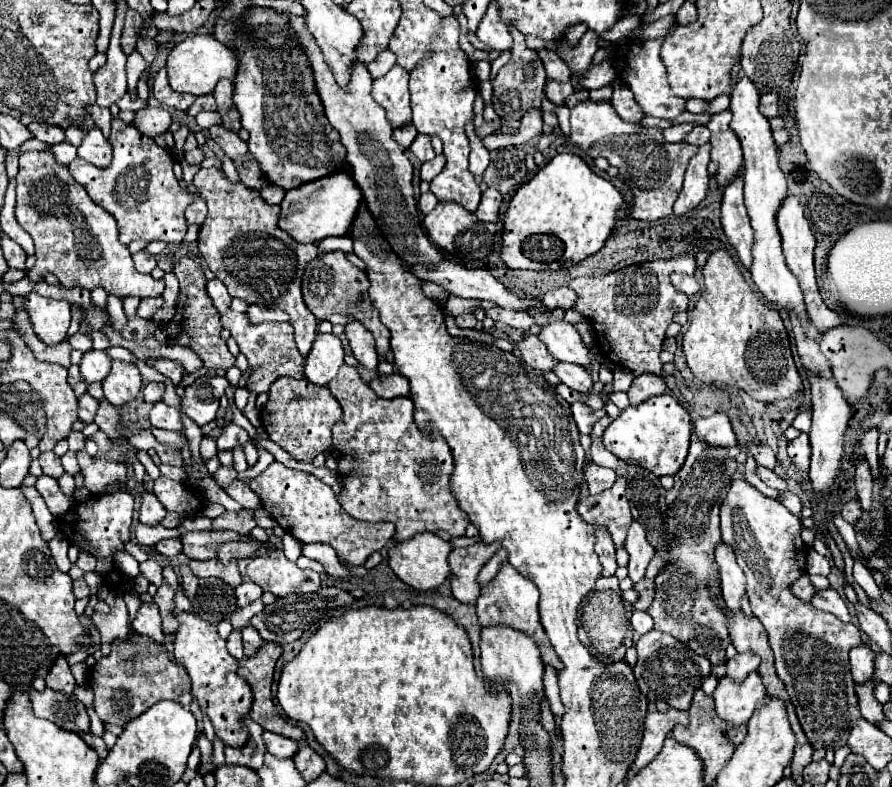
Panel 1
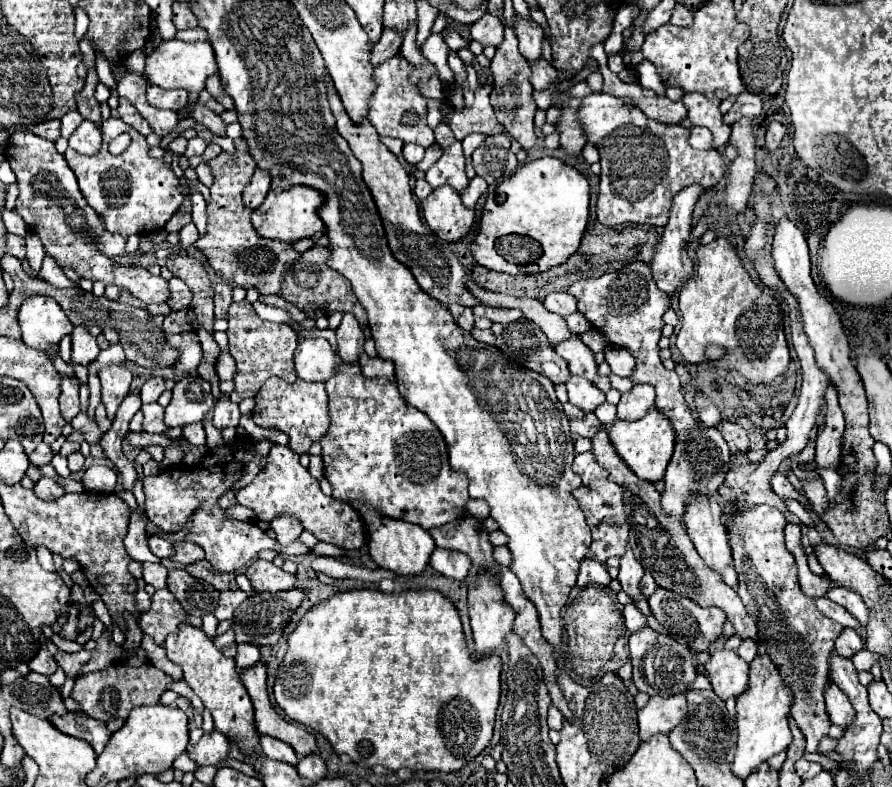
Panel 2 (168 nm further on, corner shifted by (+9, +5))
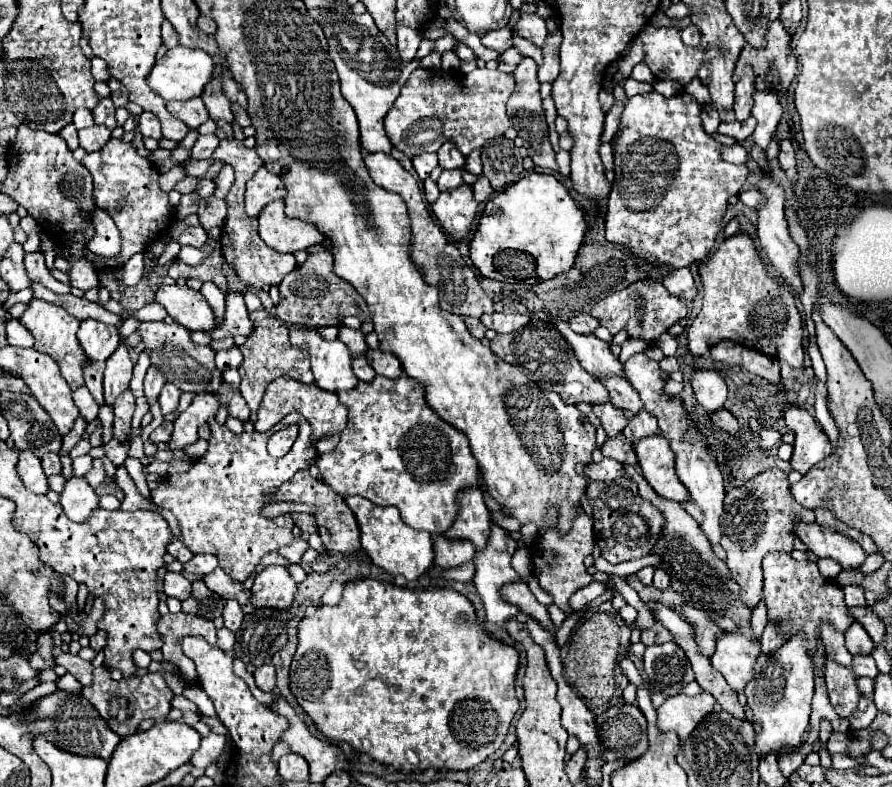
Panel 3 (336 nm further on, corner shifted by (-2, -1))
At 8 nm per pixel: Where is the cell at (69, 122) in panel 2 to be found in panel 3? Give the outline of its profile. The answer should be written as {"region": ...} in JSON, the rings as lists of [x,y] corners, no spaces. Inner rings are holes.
{"region":[[[79,108],[79,110],[75,112],[75,116],[73,116],[73,124],[77,126],[77,130],[93,126],[95,122],[93,122],[93,116],[91,116],[91,110],[87,110],[87,108]]]}

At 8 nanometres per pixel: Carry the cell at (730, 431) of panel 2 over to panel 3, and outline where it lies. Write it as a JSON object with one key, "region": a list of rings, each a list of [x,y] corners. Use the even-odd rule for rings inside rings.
{"region":[[[717,410],[715,414],[709,414],[711,416],[711,420],[713,420],[713,424],[715,426],[719,426],[721,430],[725,430],[725,432],[729,432],[731,436],[739,436],[739,424],[737,424],[737,418],[729,412],[729,410]]]}

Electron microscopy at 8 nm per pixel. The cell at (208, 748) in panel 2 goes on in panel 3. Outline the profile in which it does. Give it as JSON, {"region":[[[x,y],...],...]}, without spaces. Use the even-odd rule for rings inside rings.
{"region":[[[213,732],[209,736],[203,736],[199,750],[191,758],[191,764],[195,768],[207,768],[209,764],[215,764],[219,754],[225,748],[225,742],[227,742],[225,736],[219,736],[219,734],[213,734]]]}

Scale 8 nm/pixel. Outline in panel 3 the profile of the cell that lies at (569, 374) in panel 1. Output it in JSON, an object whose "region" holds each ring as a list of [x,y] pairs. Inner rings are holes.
{"region":[[[601,404],[601,406],[593,406],[597,418],[601,420],[601,426],[605,428],[607,436],[613,438],[615,434],[621,434],[623,428],[627,426],[627,418],[623,416],[623,412],[619,408],[615,408],[613,404]]]}

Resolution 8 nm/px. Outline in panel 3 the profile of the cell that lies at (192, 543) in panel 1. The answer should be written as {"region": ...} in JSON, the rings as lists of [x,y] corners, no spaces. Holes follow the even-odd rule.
{"region":[[[197,554],[197,556],[193,556],[187,564],[183,564],[183,568],[185,568],[187,572],[199,574],[199,576],[205,576],[205,574],[213,572],[217,566],[219,566],[219,562],[217,562],[217,558],[211,556],[211,554]]]}

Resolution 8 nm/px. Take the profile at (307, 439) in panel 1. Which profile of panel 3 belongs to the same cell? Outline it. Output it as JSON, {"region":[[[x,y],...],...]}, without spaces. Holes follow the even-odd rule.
{"region":[[[279,376],[277,380],[273,380],[269,386],[267,386],[267,392],[263,396],[263,402],[257,410],[257,422],[255,422],[255,430],[257,432],[267,432],[271,430],[277,422],[281,422],[289,412],[299,412],[303,414],[311,426],[313,426],[313,434],[315,434],[315,440],[319,440],[321,436],[325,434],[337,434],[341,432],[345,426],[347,426],[347,408],[339,402],[337,394],[335,392],[323,392],[321,388],[317,388],[315,384],[313,386],[307,386],[307,384],[301,384],[293,378],[287,378],[287,376]]]}

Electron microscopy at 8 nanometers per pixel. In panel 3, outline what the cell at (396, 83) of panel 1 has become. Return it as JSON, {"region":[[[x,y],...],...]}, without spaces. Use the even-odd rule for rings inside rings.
{"region":[[[417,68],[385,116],[387,136],[393,146],[409,158],[423,152],[437,152],[445,140],[451,140],[464,156],[468,156],[475,148],[483,148],[487,138],[503,136],[503,132],[511,126],[511,120],[505,114],[505,104],[513,90],[513,74],[499,70],[477,68],[463,74],[461,80],[457,76],[453,78],[445,70]]]}

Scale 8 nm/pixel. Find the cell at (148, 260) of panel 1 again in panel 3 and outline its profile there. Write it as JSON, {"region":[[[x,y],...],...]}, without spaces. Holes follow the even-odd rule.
{"region":[[[95,208],[93,226],[95,226],[95,234],[89,240],[87,248],[97,256],[105,256],[105,258],[117,256],[121,250],[121,236],[119,236],[119,230],[117,230],[115,222],[111,220],[111,216],[105,210]]]}

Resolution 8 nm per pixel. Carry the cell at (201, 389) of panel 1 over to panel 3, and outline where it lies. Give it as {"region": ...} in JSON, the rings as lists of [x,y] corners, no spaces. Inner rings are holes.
{"region":[[[195,394],[191,406],[175,420],[175,428],[169,440],[169,450],[183,450],[185,446],[197,442],[199,426],[207,424],[219,410],[219,400],[215,394]]]}

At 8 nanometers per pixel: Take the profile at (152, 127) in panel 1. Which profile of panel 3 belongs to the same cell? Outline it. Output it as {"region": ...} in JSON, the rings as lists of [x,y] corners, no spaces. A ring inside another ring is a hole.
{"region":[[[143,112],[141,114],[141,134],[143,136],[149,136],[149,138],[155,138],[159,140],[161,138],[161,122],[151,114],[151,112]]]}

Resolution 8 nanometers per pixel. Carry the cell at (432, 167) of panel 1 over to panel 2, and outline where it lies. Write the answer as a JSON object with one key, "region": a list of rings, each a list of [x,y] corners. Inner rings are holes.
{"region":[[[432,144],[428,150],[426,150],[426,156],[416,164],[416,168],[418,170],[428,170],[428,168],[432,168],[436,162],[438,162],[438,158],[442,156],[442,148],[438,146],[438,144]]]}

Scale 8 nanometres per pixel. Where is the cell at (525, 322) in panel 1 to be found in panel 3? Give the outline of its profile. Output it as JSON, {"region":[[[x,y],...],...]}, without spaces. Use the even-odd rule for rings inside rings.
{"region":[[[495,312],[495,314],[489,314],[489,316],[483,316],[481,322],[499,332],[499,334],[509,334],[509,332],[515,332],[519,330],[521,326],[525,326],[529,322],[529,316],[523,316],[523,314],[501,314],[501,312]]]}

